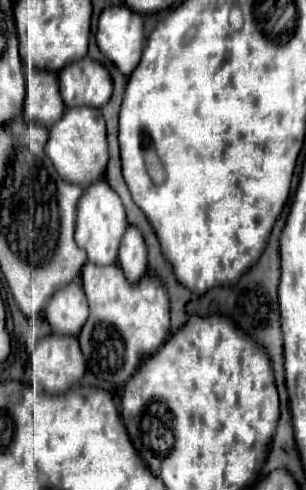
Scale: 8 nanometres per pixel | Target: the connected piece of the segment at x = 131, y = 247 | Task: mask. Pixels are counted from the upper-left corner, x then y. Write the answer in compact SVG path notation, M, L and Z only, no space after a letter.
M128 225L126 233L122 235L118 263L122 265L128 281L132 281L132 283L138 281L146 273L146 269L148 269L146 241L144 241L142 233L134 225Z

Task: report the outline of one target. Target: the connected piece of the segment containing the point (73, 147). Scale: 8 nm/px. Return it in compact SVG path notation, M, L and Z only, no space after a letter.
M82 105L78 109L66 109L66 113L50 127L50 137L44 149L66 181L72 181L86 189L94 179L104 175L108 163L106 123L102 113L98 109L90 109L88 105Z

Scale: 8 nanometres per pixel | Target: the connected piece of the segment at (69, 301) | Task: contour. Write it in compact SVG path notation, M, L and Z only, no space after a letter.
M72 281L66 289L58 289L46 305L46 321L56 333L78 335L88 319L88 303L80 281Z

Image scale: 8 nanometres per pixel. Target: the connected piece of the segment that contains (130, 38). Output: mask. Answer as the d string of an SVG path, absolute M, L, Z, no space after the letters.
M112 5L102 11L100 21L98 21L98 33L96 33L96 43L100 51L124 73L130 75L134 67L138 65L142 57L142 47L144 47L144 19L138 17L138 13L130 13L126 5Z

